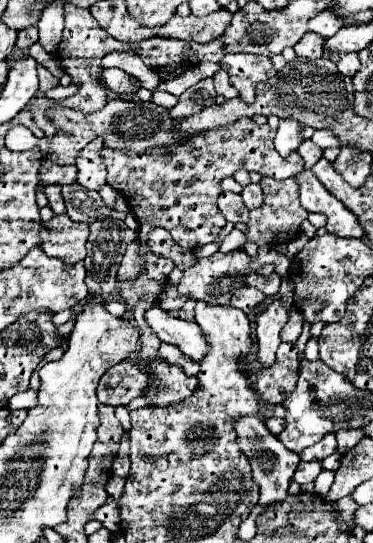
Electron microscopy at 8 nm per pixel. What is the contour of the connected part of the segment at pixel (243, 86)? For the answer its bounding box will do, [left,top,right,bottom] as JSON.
[220,53,276,105]

